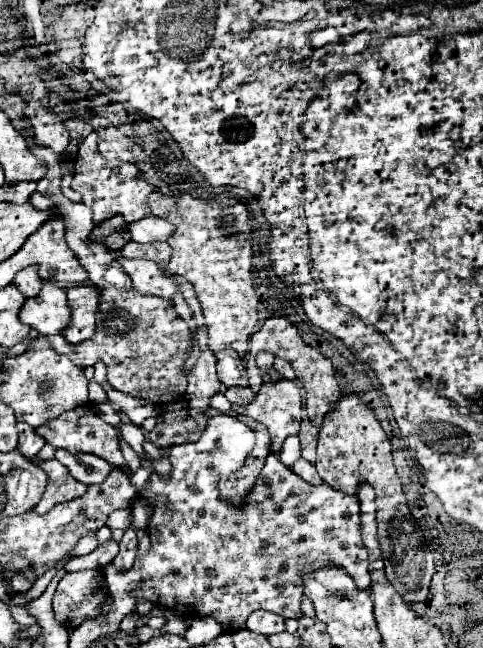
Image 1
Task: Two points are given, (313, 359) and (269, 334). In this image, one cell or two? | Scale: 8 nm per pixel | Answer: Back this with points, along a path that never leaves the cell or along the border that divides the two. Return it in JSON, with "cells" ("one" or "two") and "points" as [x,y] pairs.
{"cells":"one","points":[[293,345]]}

